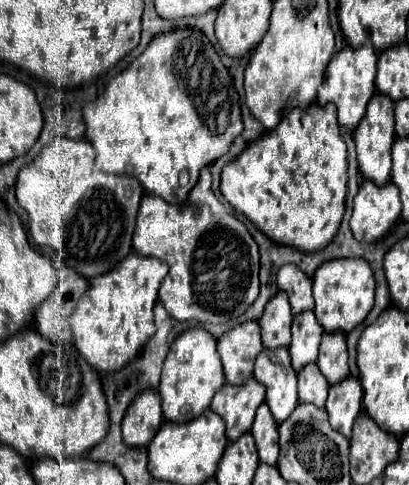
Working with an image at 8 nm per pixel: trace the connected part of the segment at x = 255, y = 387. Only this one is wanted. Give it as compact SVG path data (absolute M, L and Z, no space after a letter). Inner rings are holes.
M250 377L244 385L222 385L214 395L210 409L226 421L226 437L236 441L242 433L250 431L254 413L264 403L264 385Z

